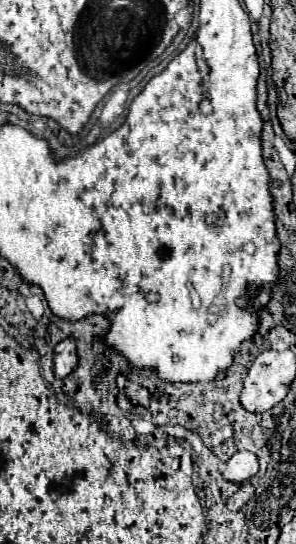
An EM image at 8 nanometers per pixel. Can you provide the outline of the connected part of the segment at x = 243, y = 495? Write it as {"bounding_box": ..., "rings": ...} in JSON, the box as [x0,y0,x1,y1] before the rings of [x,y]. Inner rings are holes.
{"bounding_box":[227,483,255,511],"rings":[[[243,483],[243,485],[227,499],[227,509],[229,509],[229,511],[239,511],[253,495],[255,495],[255,487],[253,487],[251,483]]]}

